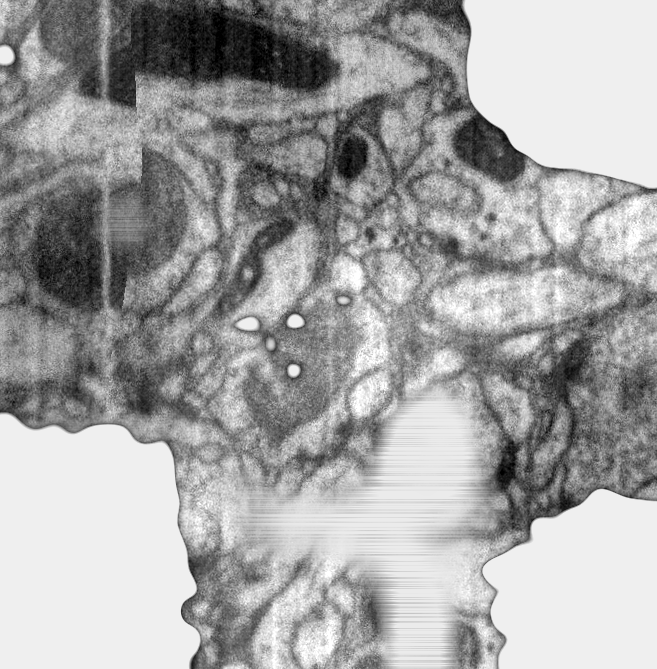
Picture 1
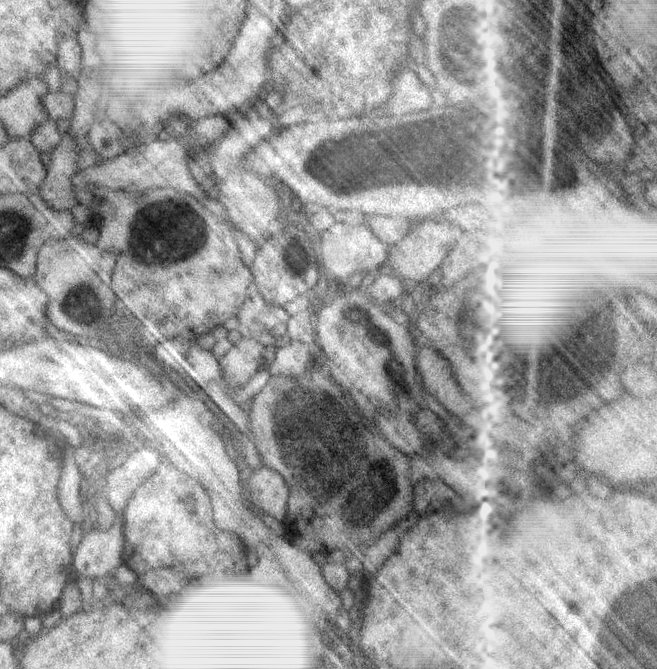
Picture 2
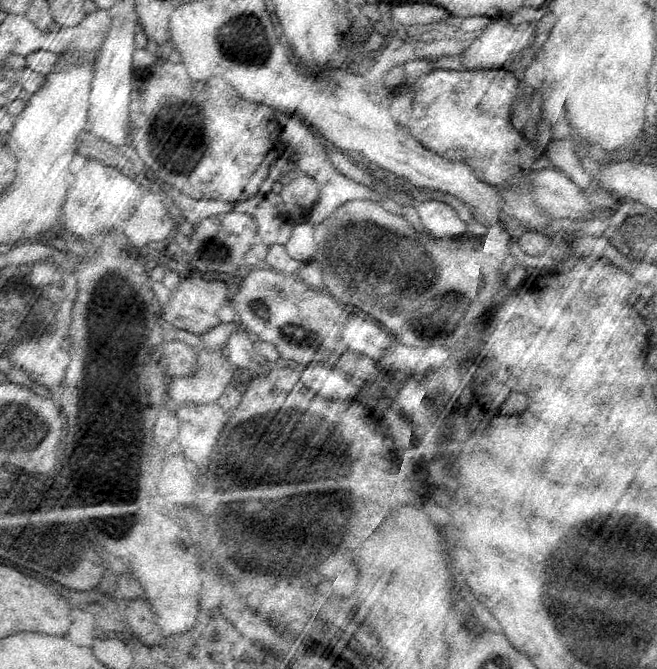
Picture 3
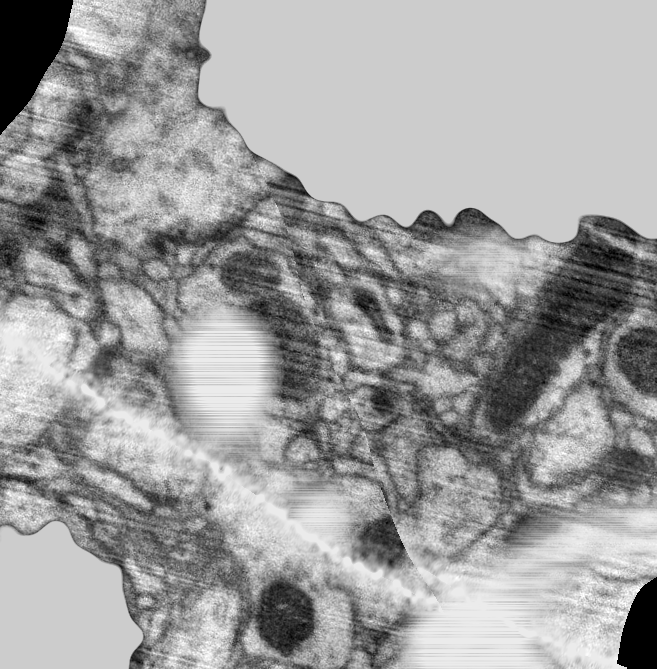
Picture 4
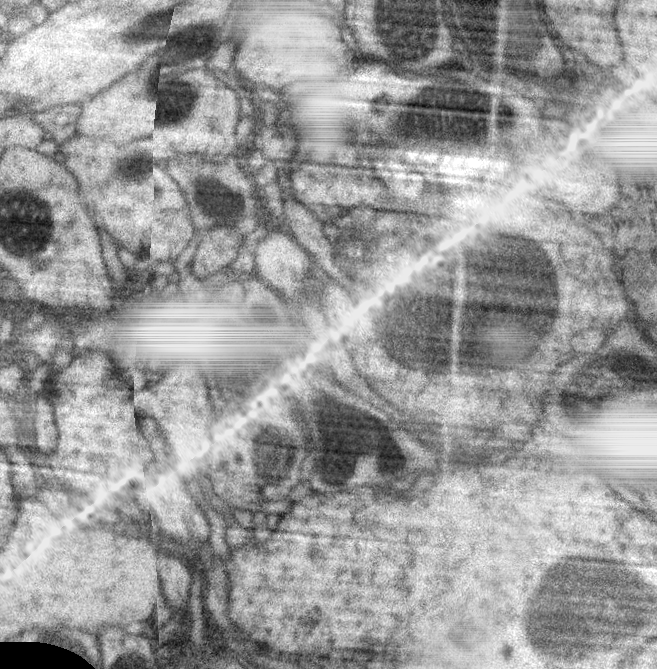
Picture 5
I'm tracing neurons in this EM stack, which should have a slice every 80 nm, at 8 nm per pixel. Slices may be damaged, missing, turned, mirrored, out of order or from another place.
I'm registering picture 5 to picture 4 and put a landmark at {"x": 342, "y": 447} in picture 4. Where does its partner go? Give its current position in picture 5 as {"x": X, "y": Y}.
{"x": 199, "y": 275}

